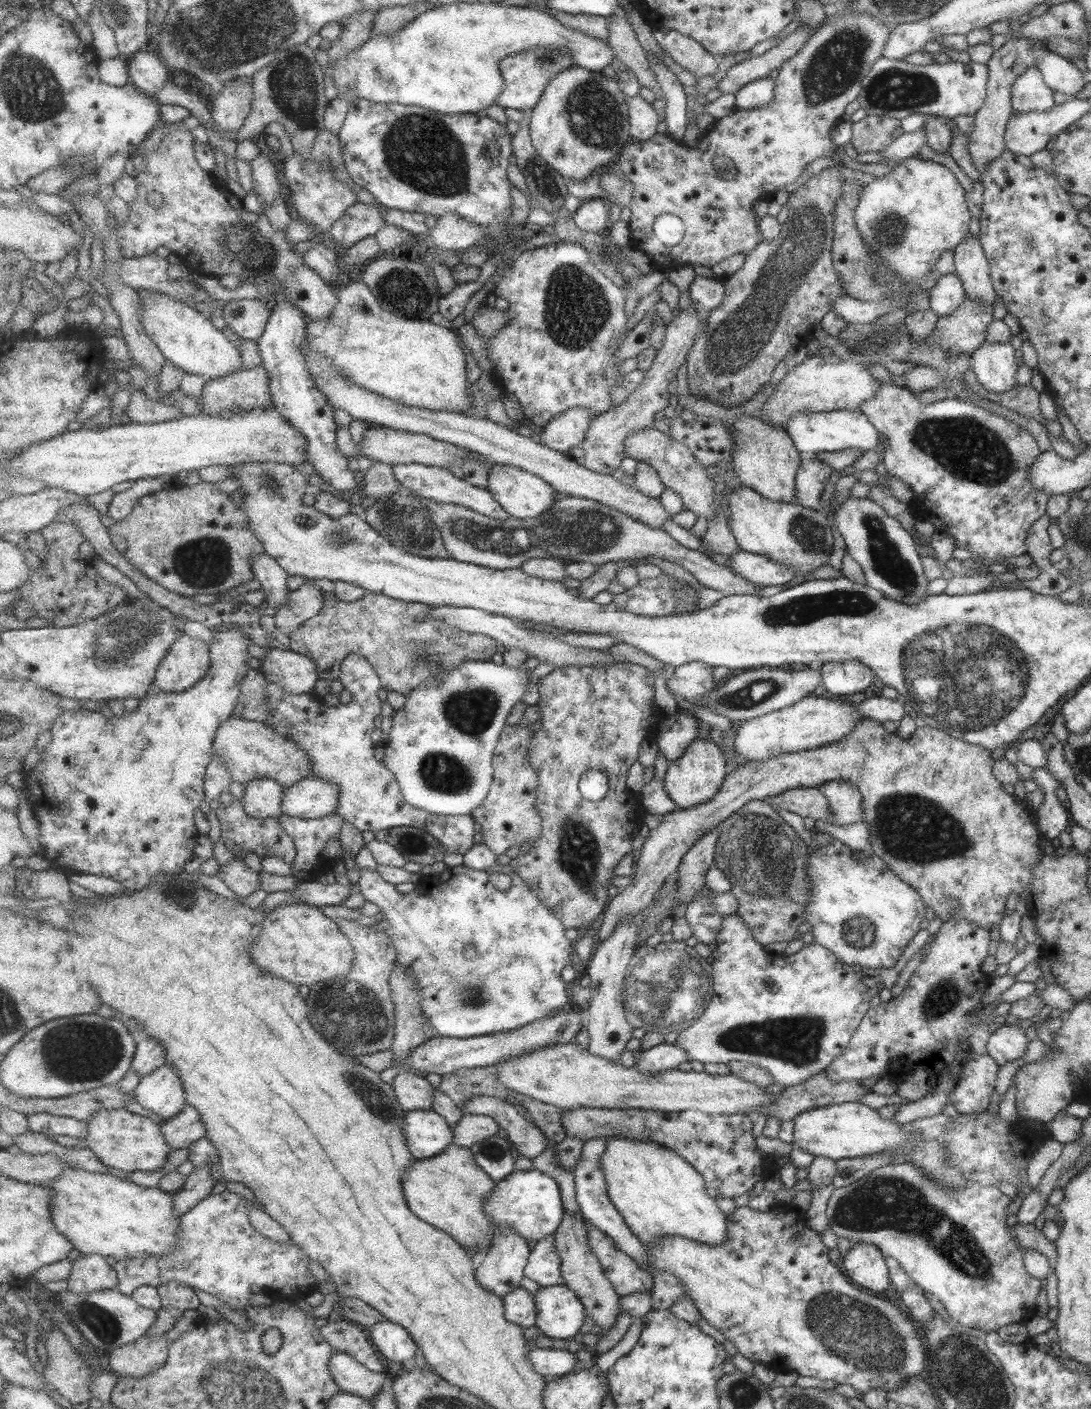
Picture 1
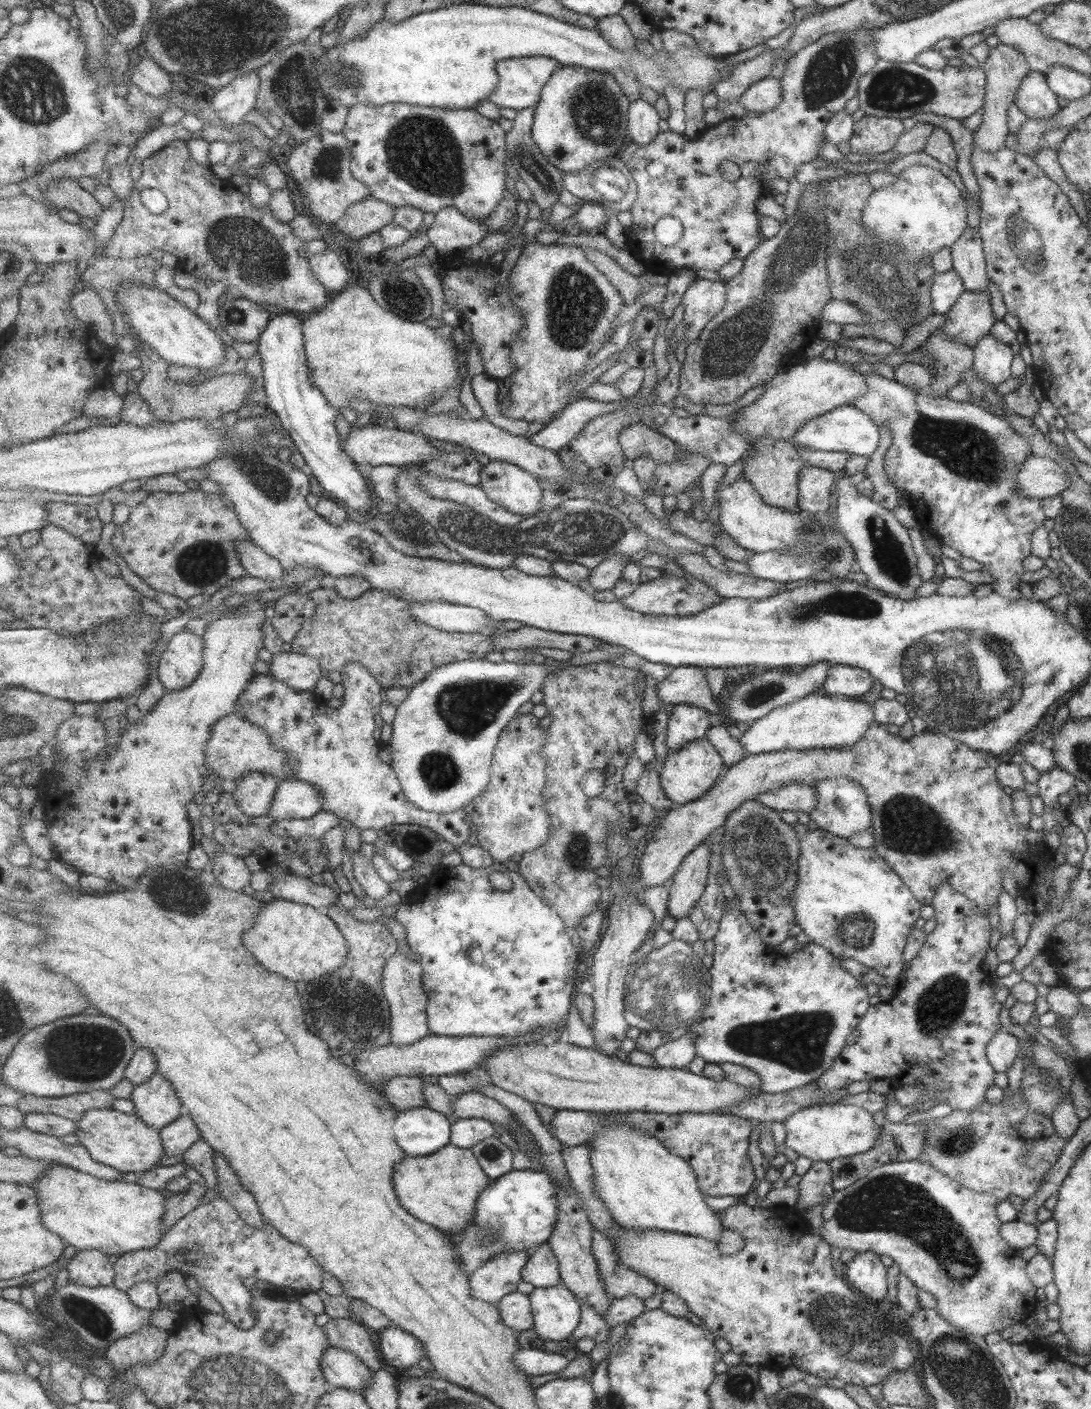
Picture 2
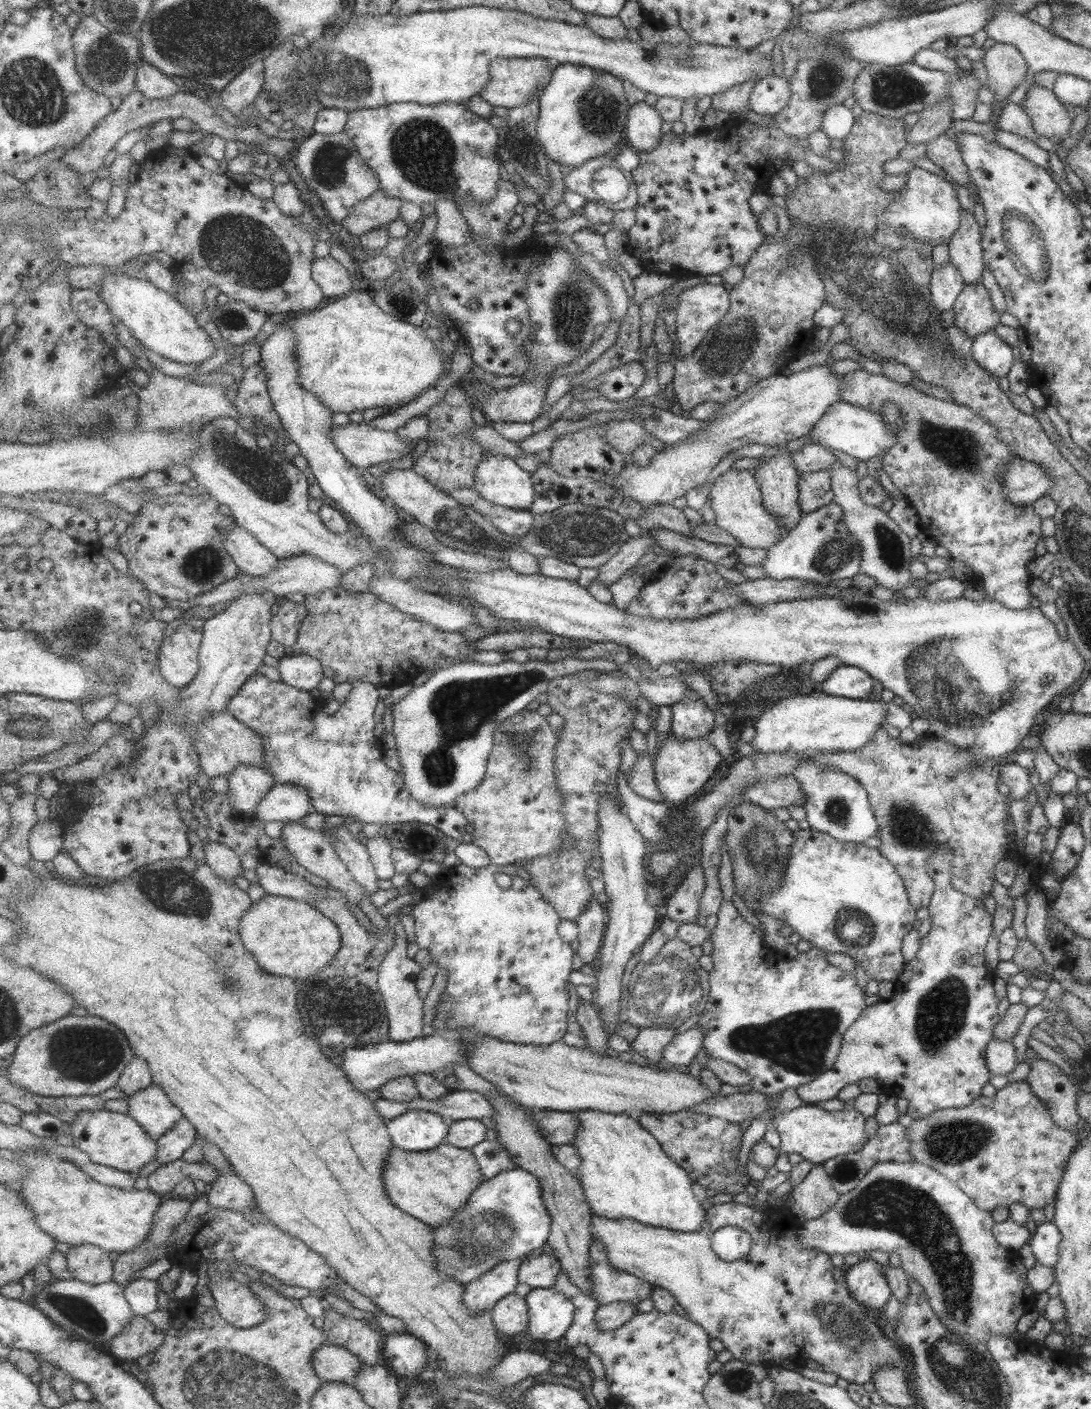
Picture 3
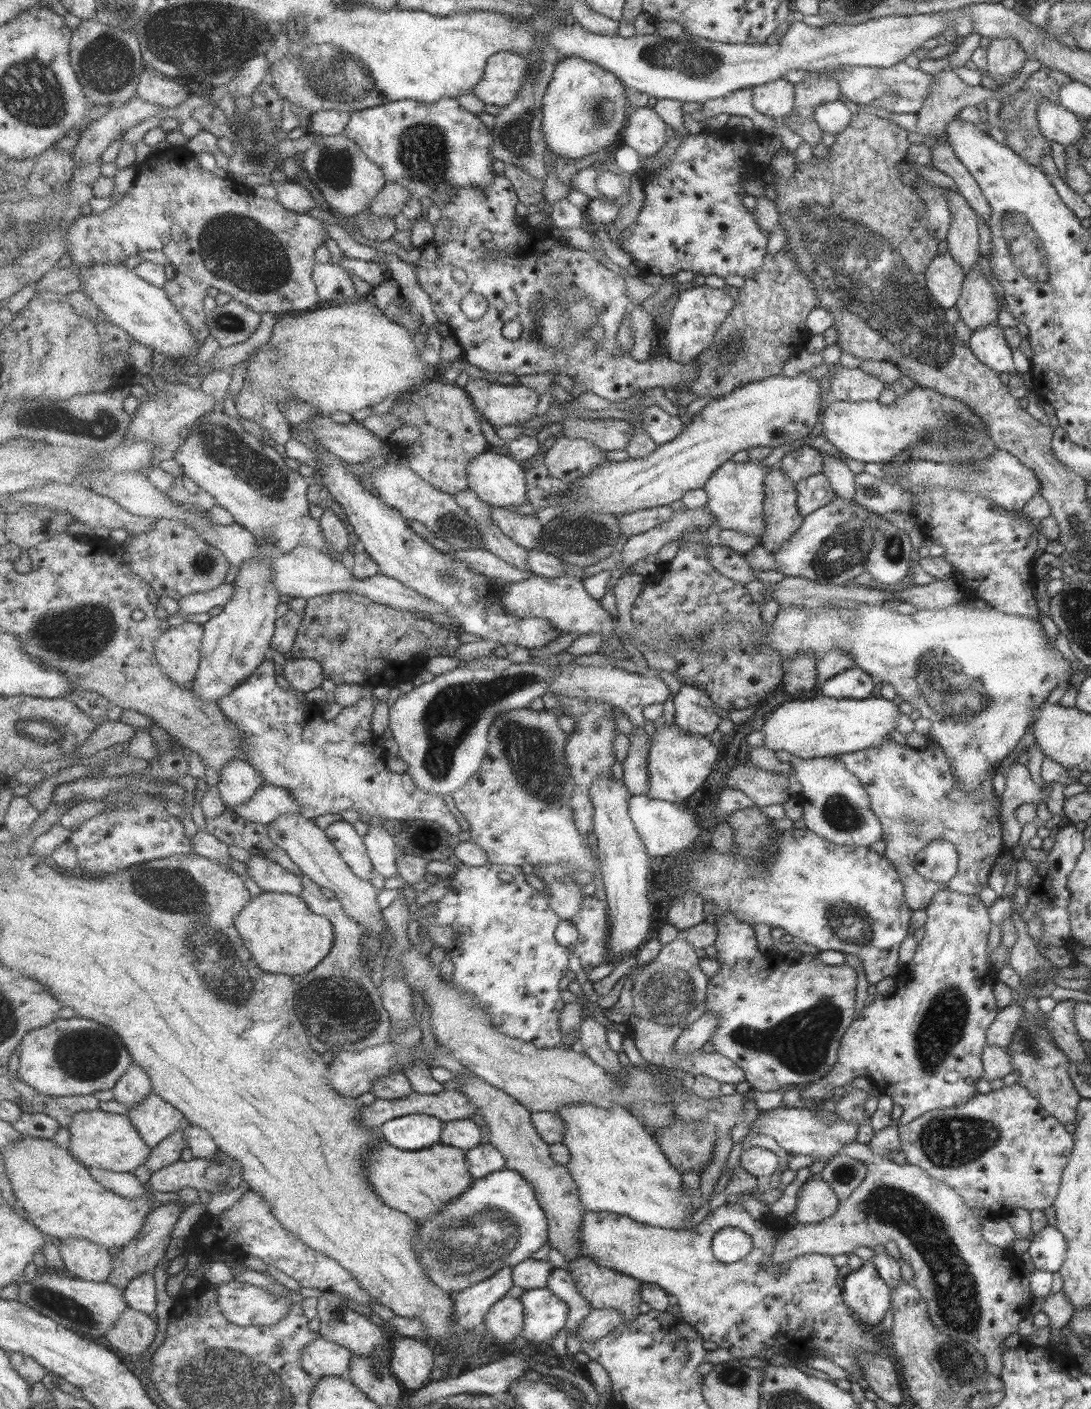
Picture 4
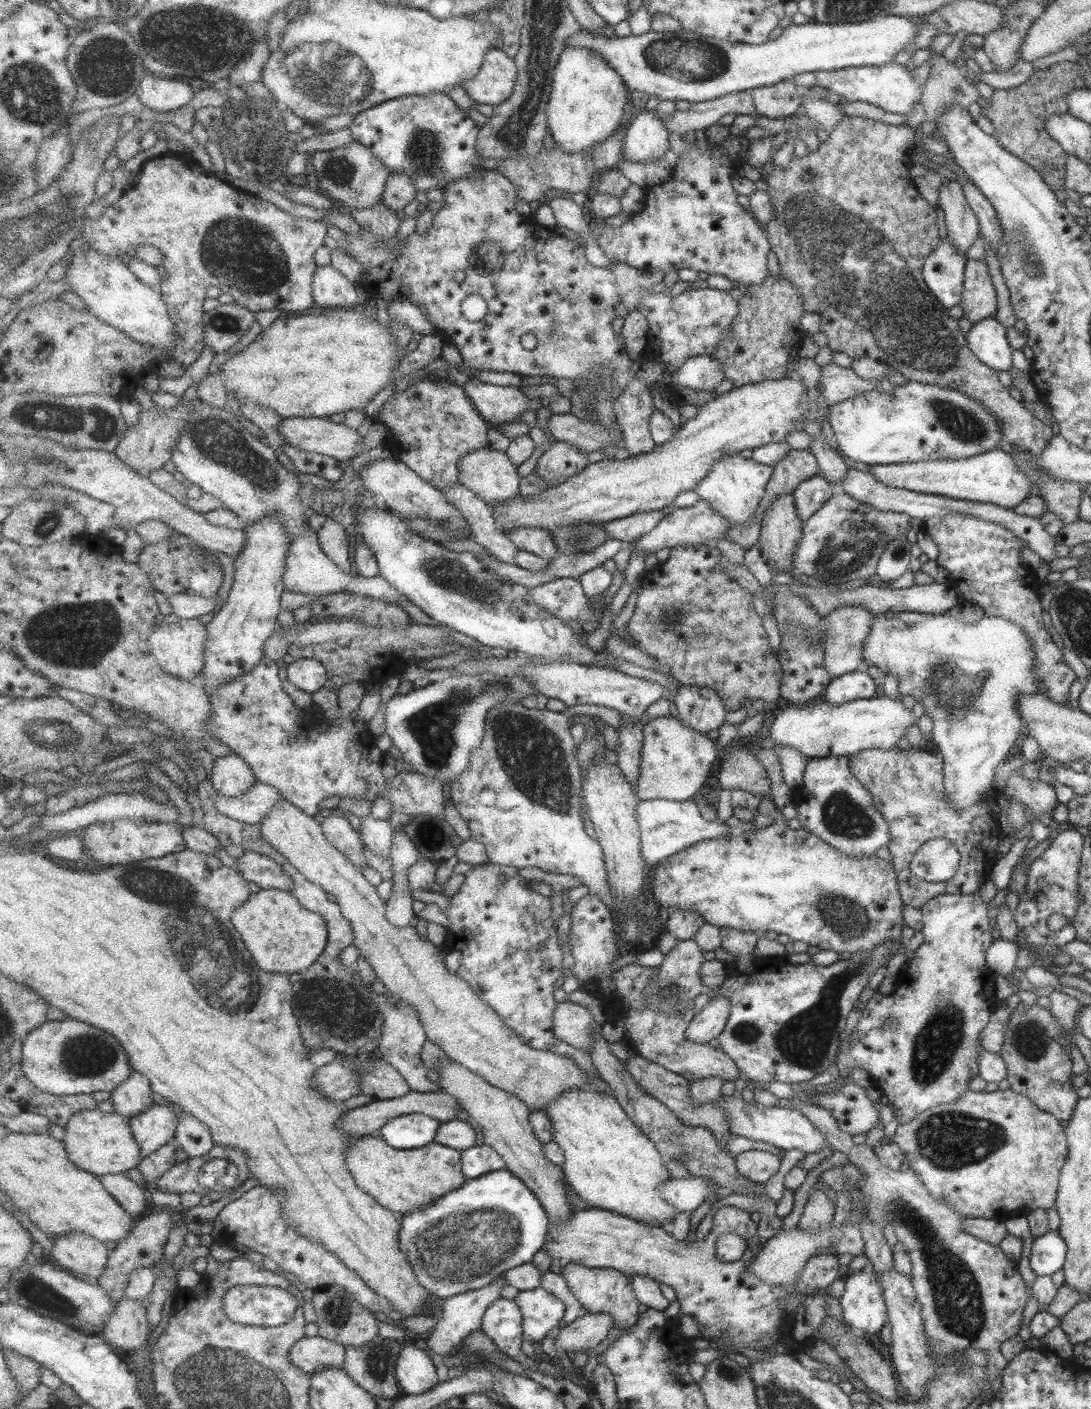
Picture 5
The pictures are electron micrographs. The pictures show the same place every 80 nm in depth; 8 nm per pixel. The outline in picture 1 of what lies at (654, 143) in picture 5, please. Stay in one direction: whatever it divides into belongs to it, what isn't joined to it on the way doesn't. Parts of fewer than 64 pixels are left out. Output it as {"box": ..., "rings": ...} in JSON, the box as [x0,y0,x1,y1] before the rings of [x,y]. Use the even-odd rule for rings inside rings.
{"box":[628,96,662,141],"rings":[[[639,96],[629,97],[628,105],[633,141],[653,139],[657,134],[657,124],[662,121],[656,107]]]}

